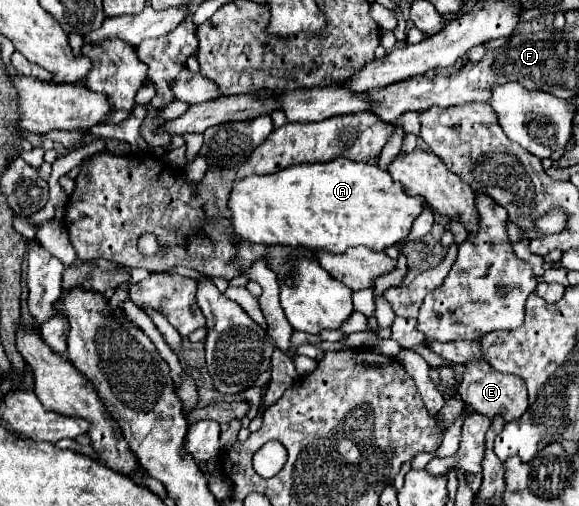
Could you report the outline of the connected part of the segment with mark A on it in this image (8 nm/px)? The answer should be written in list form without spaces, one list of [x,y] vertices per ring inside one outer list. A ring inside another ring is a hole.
[[[335,158],[325,164],[297,164],[279,170],[271,176],[251,174],[235,182],[229,210],[235,232],[255,244],[285,244],[301,246],[311,250],[327,250],[341,254],[353,246],[365,246],[369,250],[385,250],[399,244],[411,232],[415,218],[423,212],[425,200],[419,196],[409,196],[401,182],[395,182],[389,172],[381,170],[371,162],[351,162],[347,158]]]

